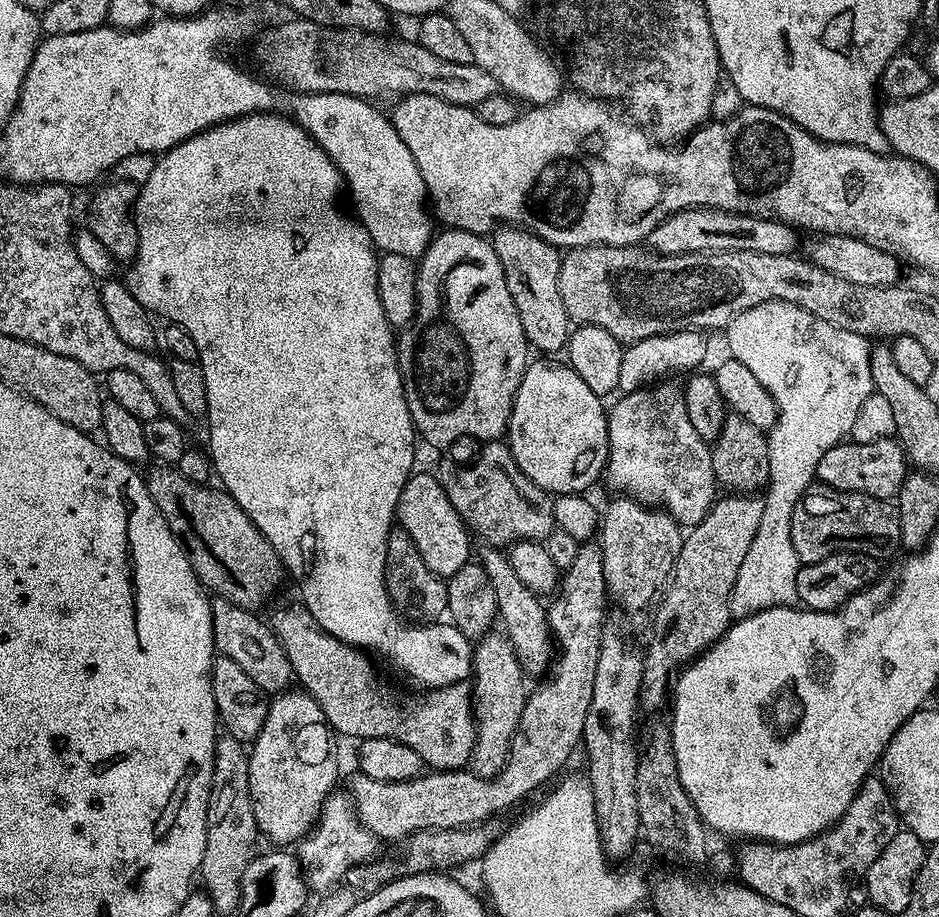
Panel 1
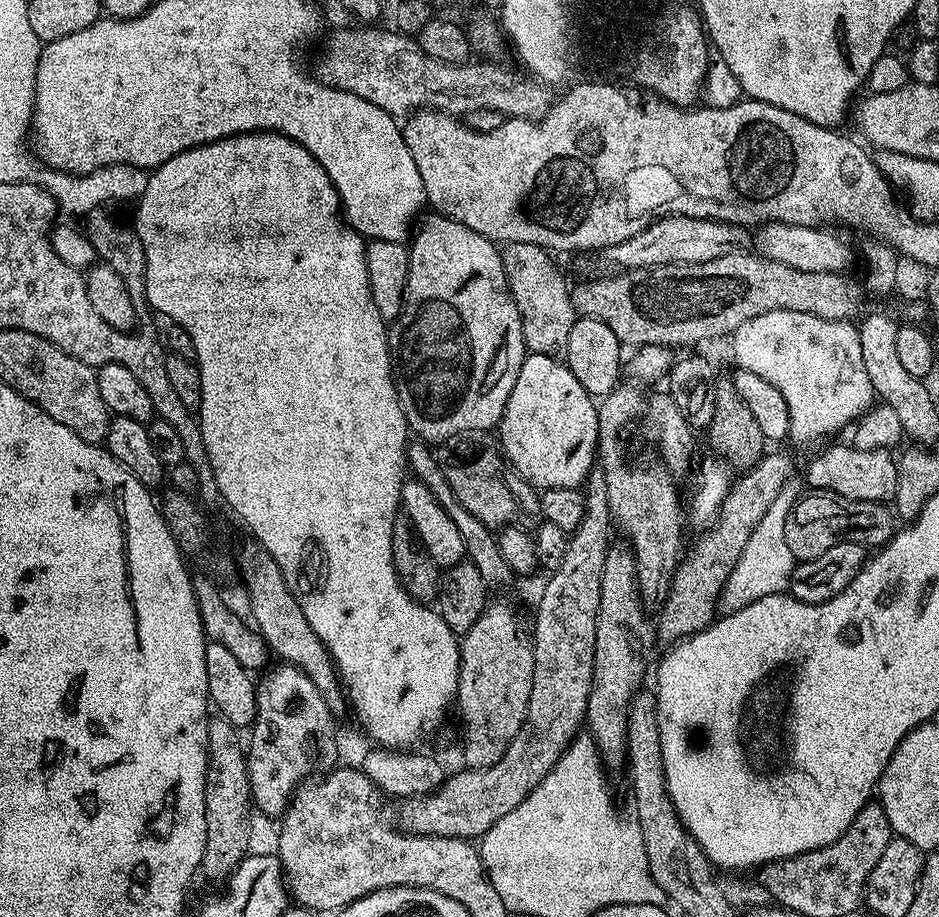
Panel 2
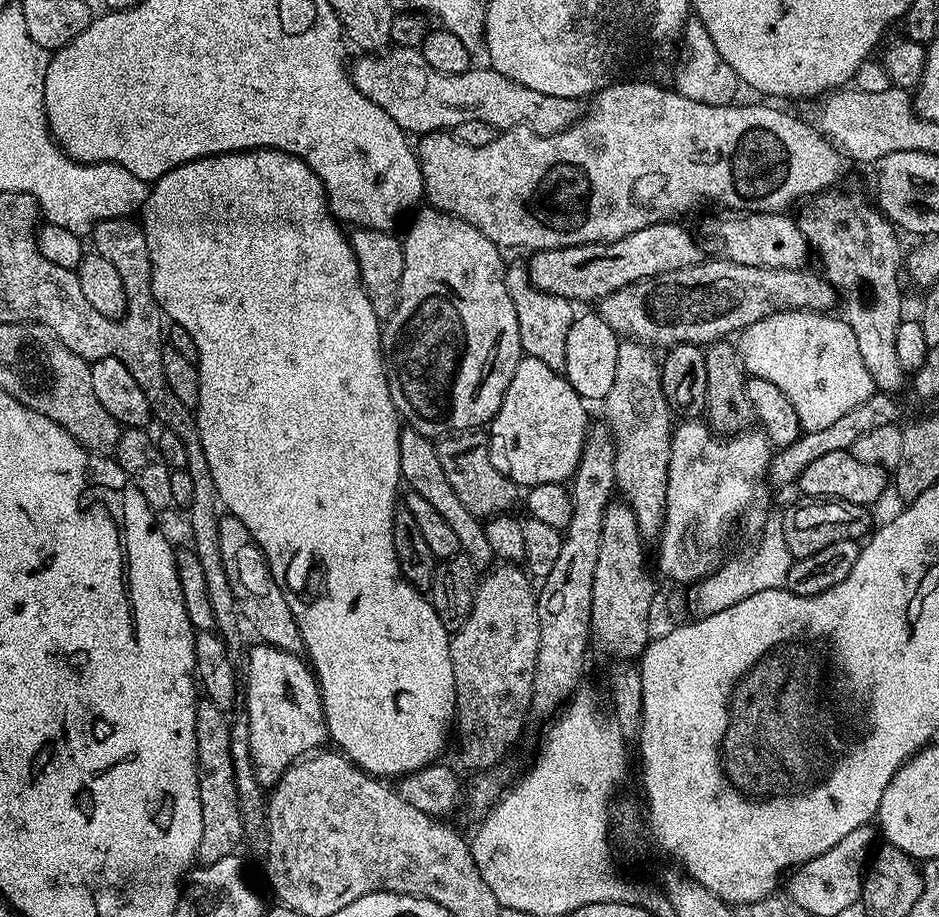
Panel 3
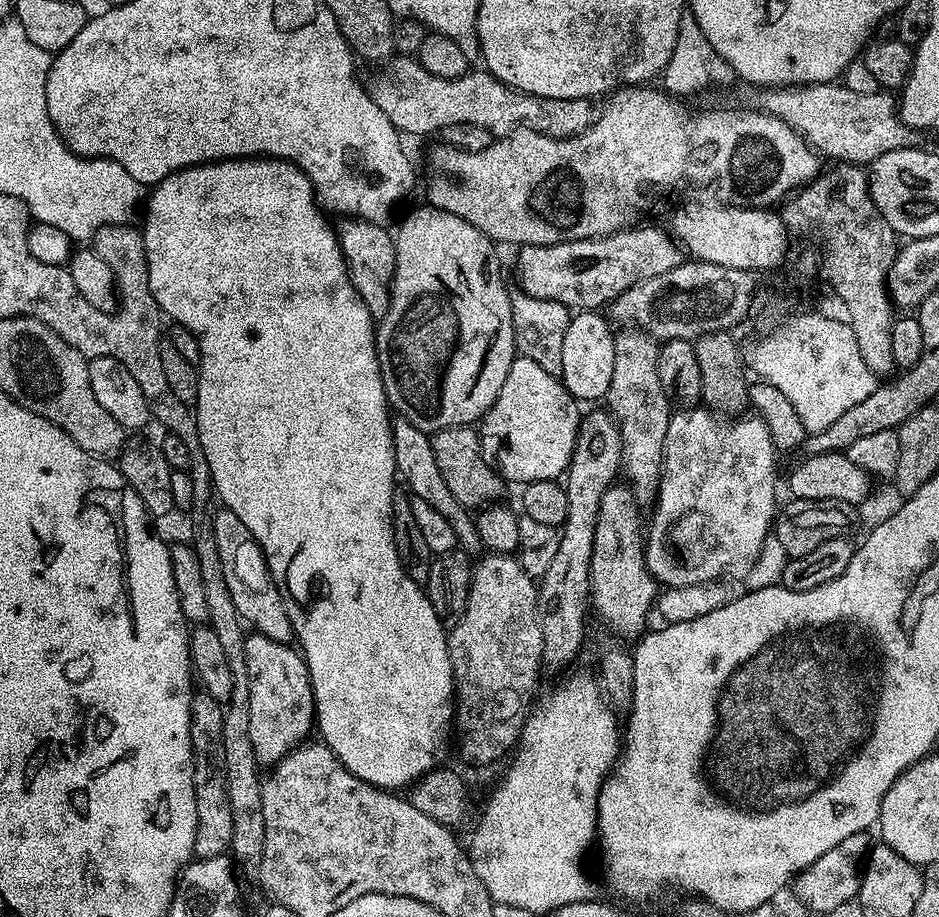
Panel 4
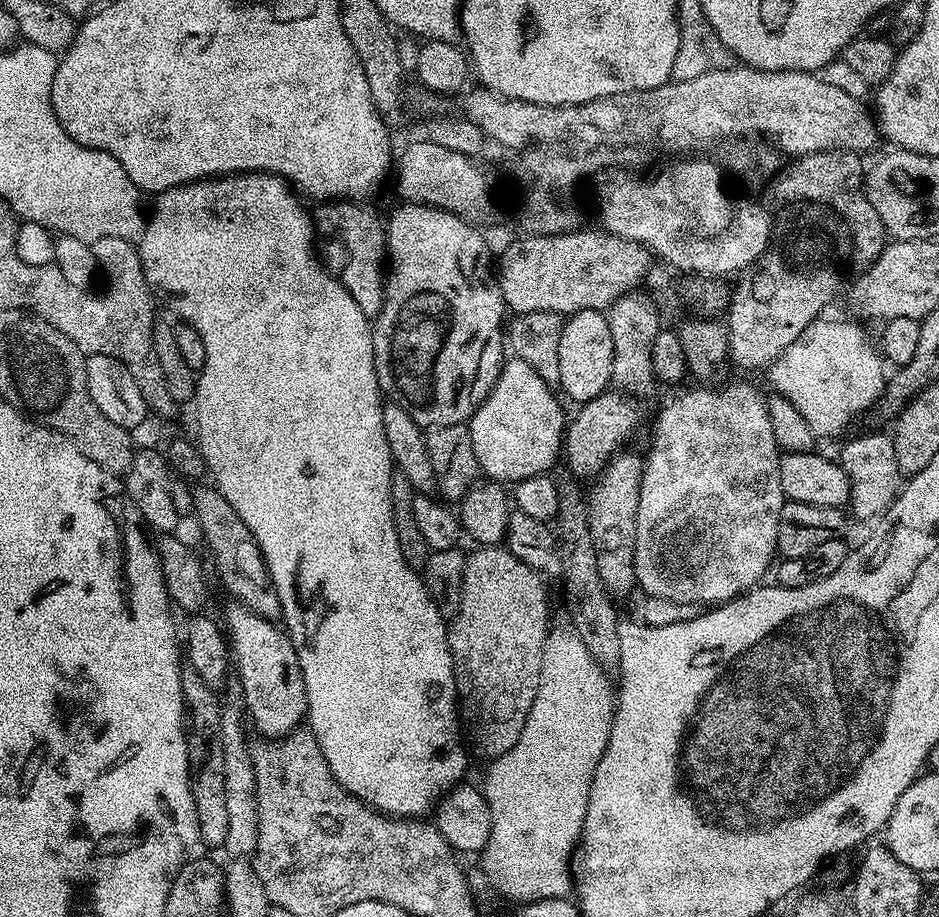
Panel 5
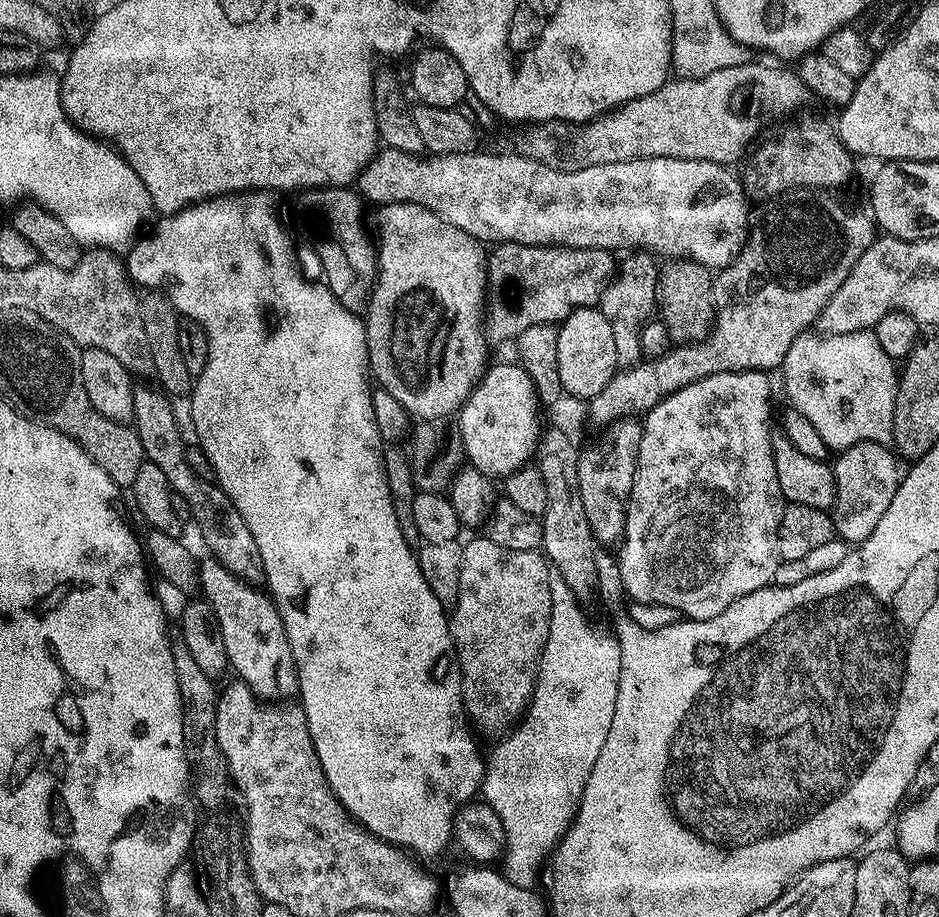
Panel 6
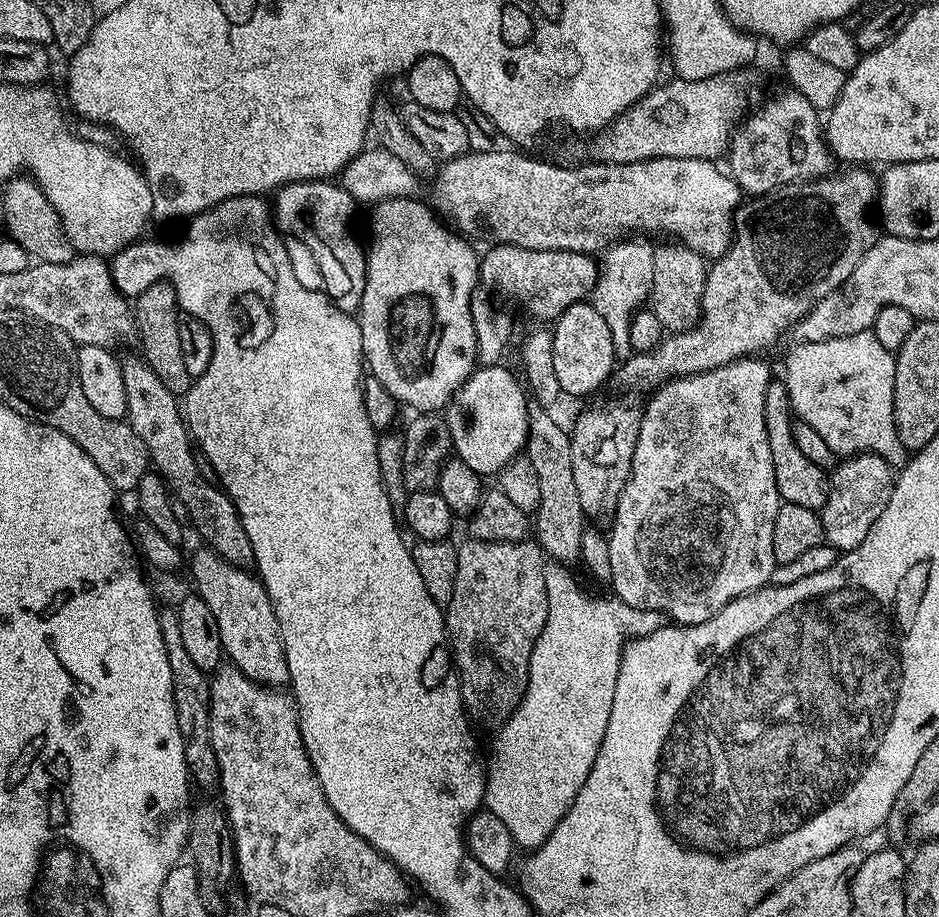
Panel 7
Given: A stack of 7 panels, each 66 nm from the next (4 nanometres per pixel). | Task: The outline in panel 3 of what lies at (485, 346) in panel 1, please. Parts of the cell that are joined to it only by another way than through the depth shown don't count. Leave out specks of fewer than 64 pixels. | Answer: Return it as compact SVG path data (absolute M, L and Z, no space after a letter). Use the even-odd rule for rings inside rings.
M431 206L421 207L416 214L408 233L402 236L404 261L400 297L394 314L383 321L380 350L384 353L390 398L403 423L424 436L440 438L449 430L483 429L498 414L522 355L518 314L506 290L506 260L500 257L501 249L490 242L482 230Z

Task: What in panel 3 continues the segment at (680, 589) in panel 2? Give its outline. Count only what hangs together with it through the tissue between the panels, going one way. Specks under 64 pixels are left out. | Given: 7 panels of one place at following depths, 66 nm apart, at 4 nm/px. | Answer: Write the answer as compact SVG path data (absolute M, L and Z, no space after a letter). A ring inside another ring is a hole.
M877 391L866 402L854 406L854 410L842 414L842 418L836 419L832 425L826 426L823 430L804 432L790 446L776 448L772 454L772 461L768 464L767 483L772 486L775 484L795 485L799 481L802 470L806 470L810 462L822 458L822 454L847 452L854 442L858 442L858 438L862 438L862 434L870 434L870 430L878 430L878 426L897 423L901 418L899 417L900 404L896 399L895 395Z

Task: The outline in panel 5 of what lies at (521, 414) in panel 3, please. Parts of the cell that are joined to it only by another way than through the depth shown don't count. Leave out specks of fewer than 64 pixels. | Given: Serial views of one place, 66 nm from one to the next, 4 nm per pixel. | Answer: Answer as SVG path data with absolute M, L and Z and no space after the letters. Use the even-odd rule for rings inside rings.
M505 359L498 382L466 424L480 471L489 481L515 485L518 480L547 473L556 455L561 455L566 415L552 392L553 385L542 382L526 362Z

